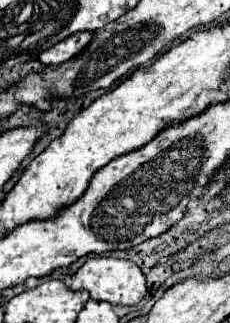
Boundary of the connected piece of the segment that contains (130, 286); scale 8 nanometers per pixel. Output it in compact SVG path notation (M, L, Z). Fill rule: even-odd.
M104 256L88 258L72 276L70 288L88 290L90 298L94 298L94 300L106 300L110 304L124 304L124 306L138 304L144 298L144 294L148 292L146 278L132 260L118 260L118 258L104 258Z

